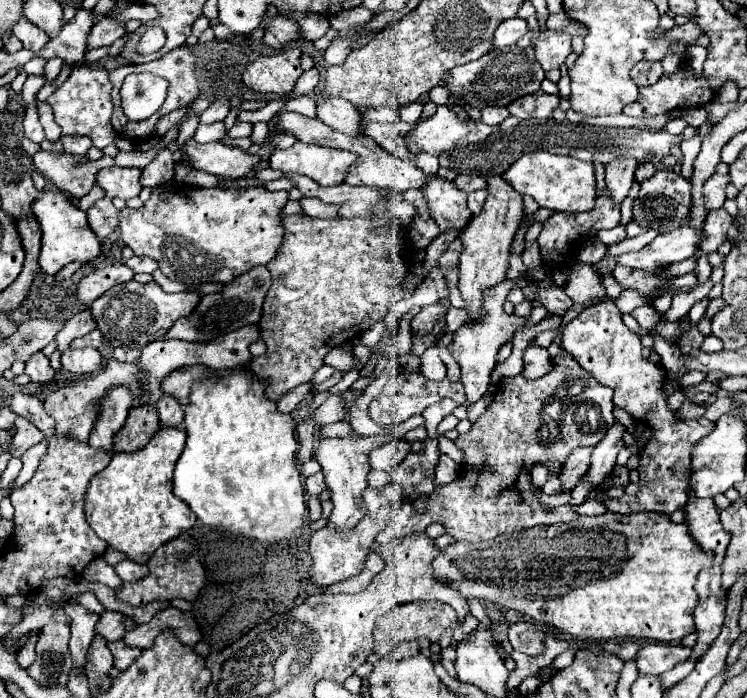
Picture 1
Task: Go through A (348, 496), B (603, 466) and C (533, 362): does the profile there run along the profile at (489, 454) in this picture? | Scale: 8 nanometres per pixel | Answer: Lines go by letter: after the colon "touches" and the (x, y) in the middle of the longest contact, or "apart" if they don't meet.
A: apart
B: touches (605, 434)
C: touches (538, 377)

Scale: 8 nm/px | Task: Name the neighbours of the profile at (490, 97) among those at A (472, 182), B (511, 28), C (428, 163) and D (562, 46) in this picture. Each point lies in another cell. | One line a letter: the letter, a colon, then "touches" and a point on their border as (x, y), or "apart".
A: apart
B: touches (504, 47)
C: apart
D: touches (537, 59)

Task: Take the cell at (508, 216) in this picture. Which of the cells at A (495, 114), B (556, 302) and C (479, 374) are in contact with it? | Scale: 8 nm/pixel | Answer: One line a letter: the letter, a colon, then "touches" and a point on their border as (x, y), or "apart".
A: apart
B: apart
C: touches (482, 301)

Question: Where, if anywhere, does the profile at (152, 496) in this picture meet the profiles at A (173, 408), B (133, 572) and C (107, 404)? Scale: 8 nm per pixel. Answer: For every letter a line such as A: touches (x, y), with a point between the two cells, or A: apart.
A: touches (162, 423)
B: touches (135, 561)
C: touches (124, 423)

